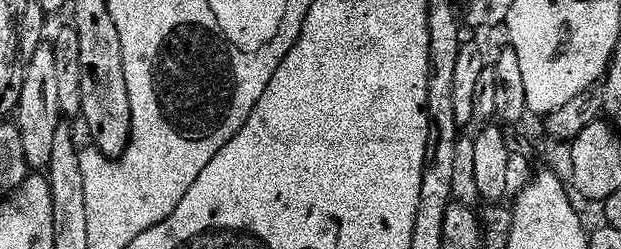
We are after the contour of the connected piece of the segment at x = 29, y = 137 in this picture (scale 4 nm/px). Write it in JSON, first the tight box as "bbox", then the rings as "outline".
{"bbox":[17,43,61,172],"outline":[[[47,43],[39,44],[26,64],[27,74],[22,74],[21,84],[17,89],[17,124],[28,168],[32,172],[42,172],[51,166],[53,142],[61,128],[61,91],[57,91],[57,59],[54,48]]]}

